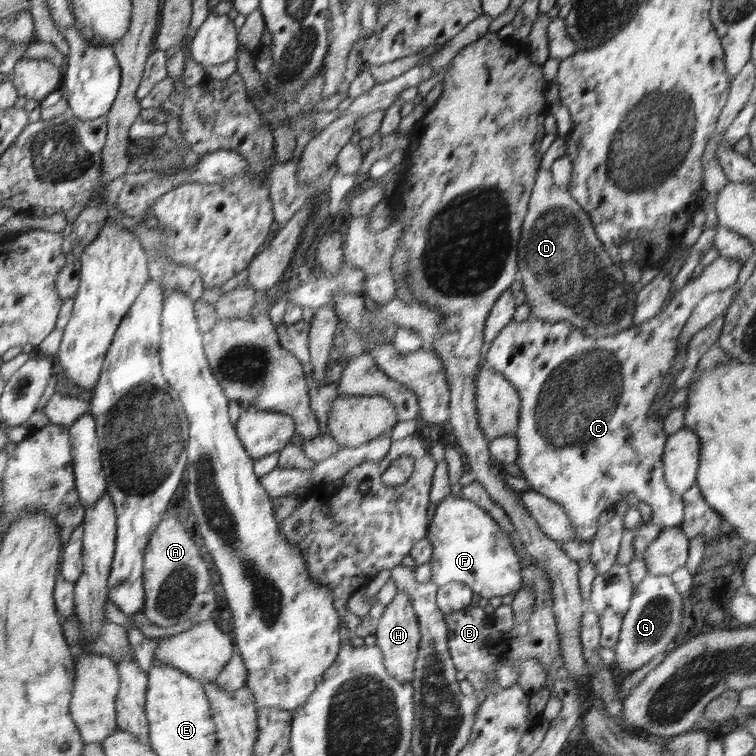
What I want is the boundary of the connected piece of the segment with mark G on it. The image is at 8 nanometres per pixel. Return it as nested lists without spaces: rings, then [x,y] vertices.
[[[650,575],[638,584],[621,624],[618,642],[613,646],[615,664],[624,674],[632,673],[648,664],[656,654],[663,653],[666,646],[678,636],[682,624],[683,598],[669,575]]]

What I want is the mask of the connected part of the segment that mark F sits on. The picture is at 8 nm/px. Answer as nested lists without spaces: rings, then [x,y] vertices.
[[[448,494],[434,510],[434,518],[427,528],[428,542],[432,544],[432,556],[429,562],[431,566],[431,582],[436,586],[444,586],[451,582],[463,583],[474,593],[484,599],[504,597],[512,592],[518,593],[522,583],[522,564],[517,552],[511,544],[506,533],[504,533],[496,522],[479,508],[477,504],[461,496]]]

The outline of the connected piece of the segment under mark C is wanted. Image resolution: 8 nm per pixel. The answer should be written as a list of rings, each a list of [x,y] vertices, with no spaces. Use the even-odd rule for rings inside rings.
[[[720,255],[712,264],[705,266],[699,276],[688,281],[680,291],[674,294],[665,304],[664,311],[660,312],[660,314],[656,315],[654,318],[642,324],[633,325],[622,332],[618,332],[618,334],[596,337],[586,336],[583,331],[574,328],[570,322],[564,322],[564,320],[560,322],[546,322],[546,320],[536,318],[534,320],[523,320],[521,322],[515,320],[510,321],[498,332],[498,336],[496,336],[492,344],[490,344],[487,354],[483,356],[484,363],[486,363],[488,367],[494,369],[494,371],[502,373],[502,376],[506,377],[506,379],[516,387],[520,397],[520,420],[518,421],[518,428],[516,428],[515,434],[515,438],[518,440],[518,457],[515,464],[520,467],[522,479],[527,480],[533,491],[537,491],[539,494],[546,496],[549,500],[556,502],[556,504],[559,504],[564,510],[566,517],[569,519],[571,528],[576,531],[574,539],[580,540],[580,542],[589,540],[596,533],[600,514],[605,510],[616,509],[618,496],[626,492],[634,492],[638,501],[644,501],[650,506],[652,509],[652,520],[650,520],[650,523],[658,526],[660,529],[677,527],[683,520],[684,501],[667,488],[663,476],[662,456],[663,449],[666,445],[666,439],[668,438],[666,432],[664,432],[664,422],[660,420],[658,416],[654,418],[654,420],[650,420],[648,410],[650,410],[654,398],[660,391],[664,376],[666,376],[668,369],[674,362],[674,358],[678,352],[678,337],[680,336],[680,331],[682,331],[682,327],[684,327],[689,316],[692,314],[693,308],[706,294],[734,285],[742,267],[742,261]]]

